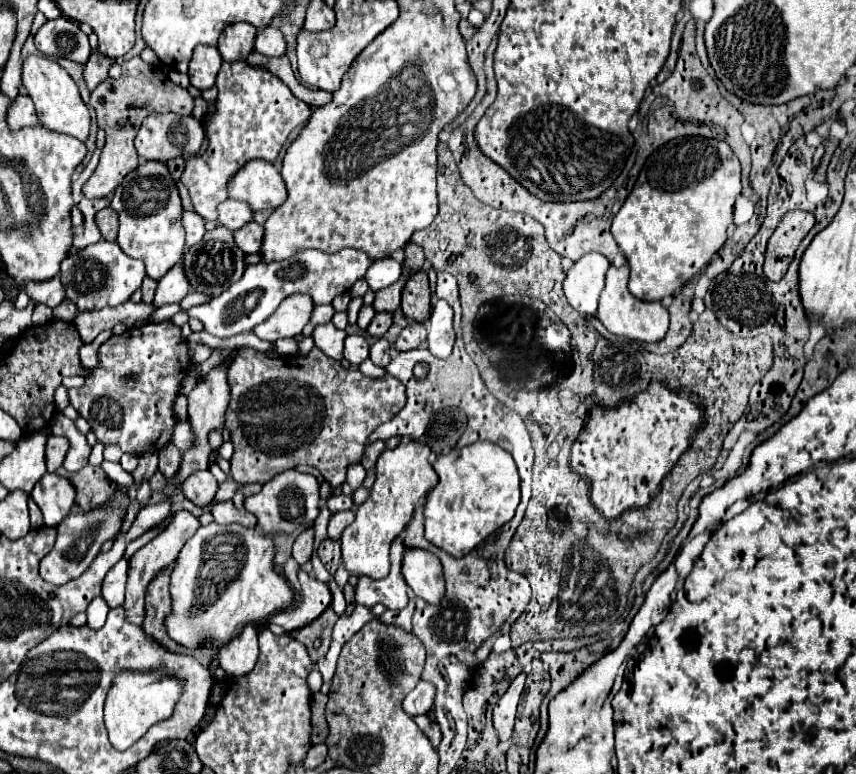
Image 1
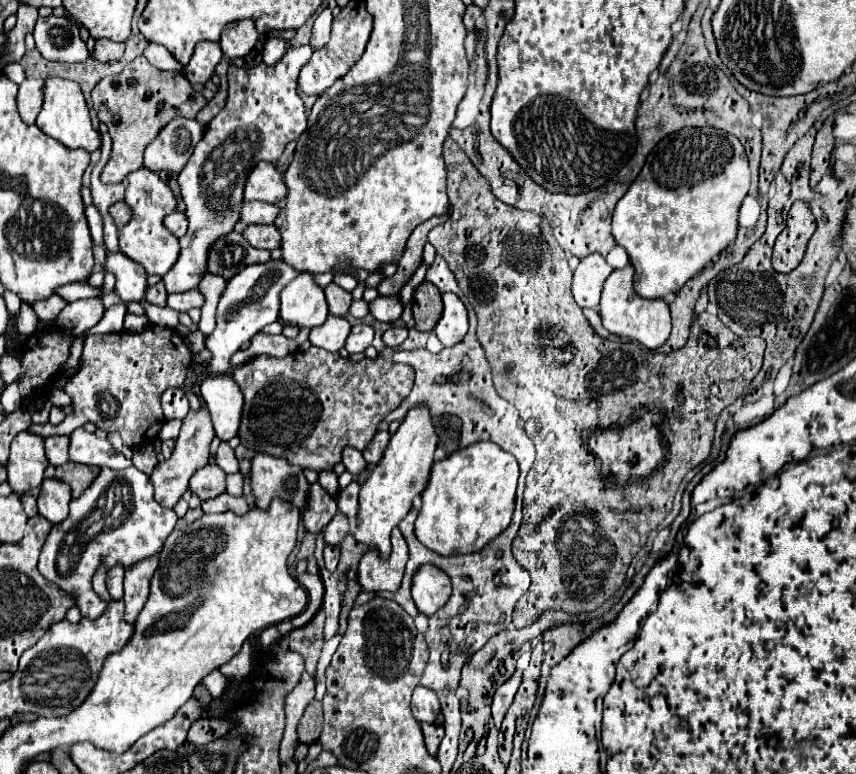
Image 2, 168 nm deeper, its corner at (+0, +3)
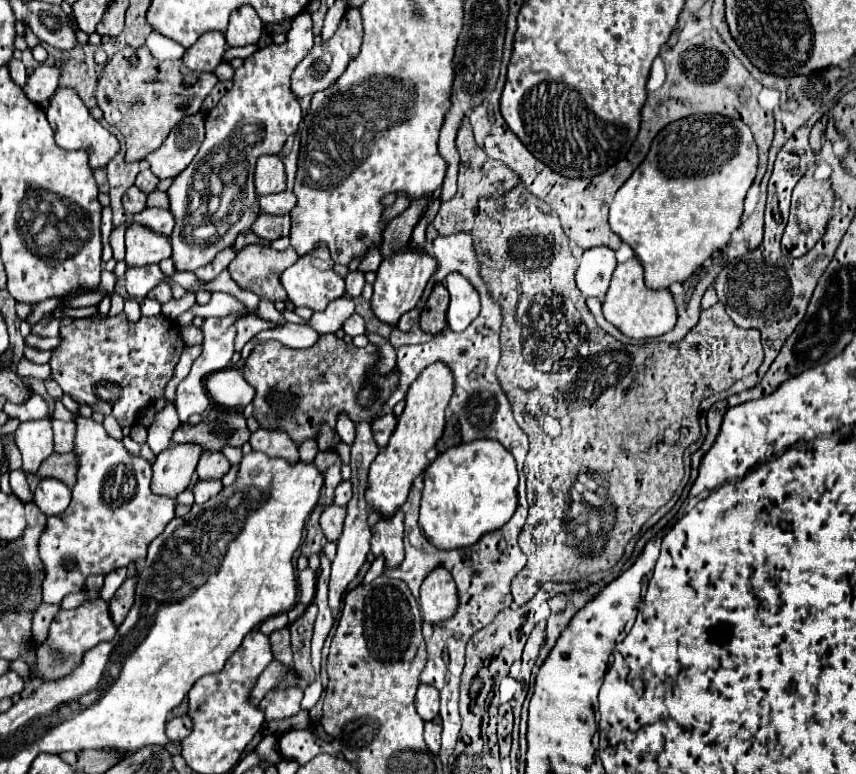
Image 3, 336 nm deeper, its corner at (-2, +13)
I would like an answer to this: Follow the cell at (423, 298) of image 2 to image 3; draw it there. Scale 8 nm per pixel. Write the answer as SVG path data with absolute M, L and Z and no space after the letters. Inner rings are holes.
M436 284L420 316L420 328L430 334L438 334L446 330L448 328L446 308L448 308L448 290L444 284Z

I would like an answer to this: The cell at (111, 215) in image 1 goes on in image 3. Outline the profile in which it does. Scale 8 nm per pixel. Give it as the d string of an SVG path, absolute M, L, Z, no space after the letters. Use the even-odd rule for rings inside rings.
M132 186L132 188L128 188L126 196L122 198L122 204L128 214L138 214L138 212L142 212L142 208L146 208L146 198L148 196L142 190Z

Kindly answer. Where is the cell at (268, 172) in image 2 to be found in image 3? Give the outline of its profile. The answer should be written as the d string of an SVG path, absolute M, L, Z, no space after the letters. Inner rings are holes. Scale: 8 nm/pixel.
M260 156L256 164L254 182L256 182L258 196L286 190L286 172L280 156Z

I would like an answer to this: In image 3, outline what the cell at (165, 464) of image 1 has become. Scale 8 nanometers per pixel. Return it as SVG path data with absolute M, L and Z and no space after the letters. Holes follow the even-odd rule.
M210 404L208 414L198 424L182 424L174 436L174 444L202 444L204 450L222 450L224 446L242 446L248 442L250 430L244 412L238 408L224 408Z

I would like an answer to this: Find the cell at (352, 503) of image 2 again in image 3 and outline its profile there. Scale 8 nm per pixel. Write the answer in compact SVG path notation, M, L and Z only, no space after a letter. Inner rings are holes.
M342 482L342 484L338 484L338 488L334 492L334 504L336 506L346 506L350 502L350 496L352 496L352 484Z

